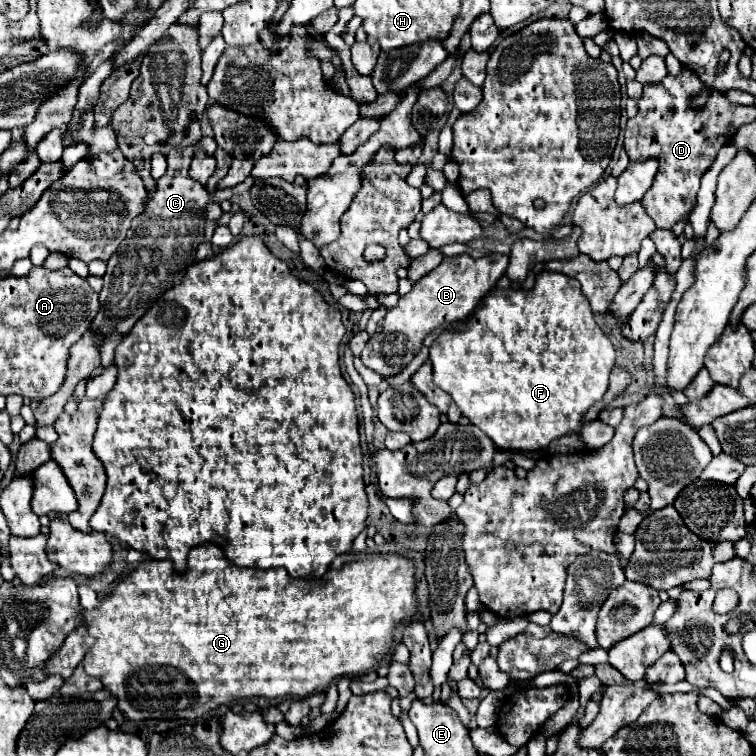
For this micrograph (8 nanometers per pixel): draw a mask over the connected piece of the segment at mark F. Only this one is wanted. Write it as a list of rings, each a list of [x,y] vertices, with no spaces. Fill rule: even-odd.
[[[544,270],[536,276],[536,284],[532,290],[522,290],[522,288],[508,288],[508,290],[500,290],[500,288],[492,288],[484,300],[480,302],[480,306],[474,310],[474,316],[468,318],[460,328],[452,328],[452,330],[444,330],[430,346],[430,362],[432,362],[432,374],[434,374],[434,384],[442,390],[446,390],[452,400],[458,404],[458,408],[462,410],[462,414],[474,424],[478,426],[484,434],[488,434],[488,438],[498,444],[500,448],[522,448],[522,450],[542,450],[546,448],[554,438],[560,438],[572,430],[578,430],[578,424],[582,420],[582,414],[598,400],[602,400],[602,396],[608,390],[608,376],[614,368],[616,362],[616,352],[612,348],[612,342],[608,340],[608,336],[598,328],[598,324],[592,318],[592,310],[590,304],[586,300],[586,296],[580,290],[580,284],[574,278],[568,278],[564,274],[558,272],[550,272]]]

